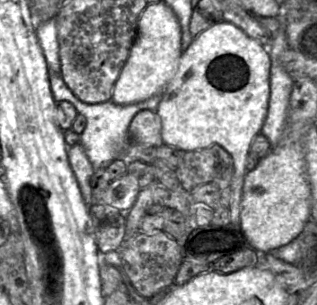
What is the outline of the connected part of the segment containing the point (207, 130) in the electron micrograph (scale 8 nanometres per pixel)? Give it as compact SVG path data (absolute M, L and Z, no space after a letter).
M220 21L193 39L183 51L175 76L165 87L156 113L161 118L162 139L165 145L184 152L200 150L212 145L224 148L234 162L229 205L229 223L240 225L242 187L247 172L246 160L255 136L261 133L270 98L271 57L269 49L245 34L228 21Z

